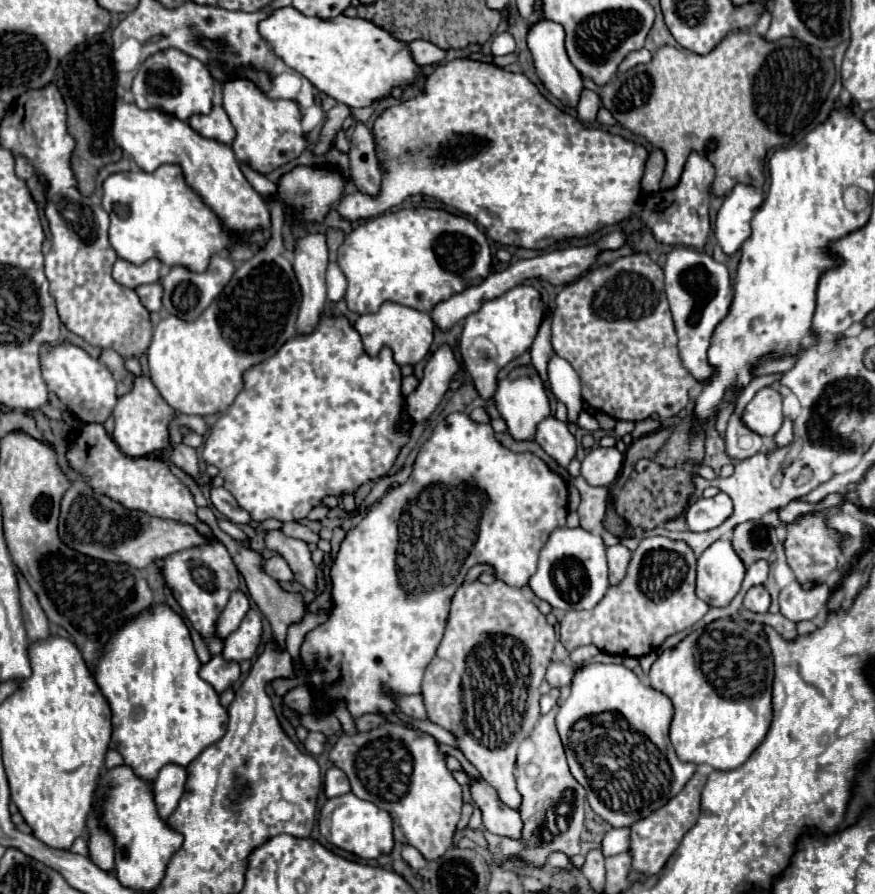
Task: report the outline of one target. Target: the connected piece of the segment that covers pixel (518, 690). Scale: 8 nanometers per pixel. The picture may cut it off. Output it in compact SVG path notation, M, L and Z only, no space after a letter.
M496 579L492 585L474 581L470 585L462 585L454 593L442 643L424 673L422 699L428 719L456 737L466 759L482 773L486 781L490 781L490 785L494 785L500 801L510 809L518 809L522 803L514 781L516 751L540 717L538 687L552 659L554 643L554 627L534 605L534 593L528 585L514 589L500 579Z

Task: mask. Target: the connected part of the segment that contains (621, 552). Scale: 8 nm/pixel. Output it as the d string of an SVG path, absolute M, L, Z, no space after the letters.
M618 543L614 547L606 549L606 559L608 559L608 571L610 571L610 583L616 585L624 579L628 563L630 563L630 551L626 545Z

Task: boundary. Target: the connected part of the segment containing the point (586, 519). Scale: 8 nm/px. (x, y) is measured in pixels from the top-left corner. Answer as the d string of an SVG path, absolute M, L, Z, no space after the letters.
M574 477L570 483L574 483L574 487L580 491L580 497L582 497L582 503L578 507L580 527L586 531L592 531L604 519L606 503L608 503L608 489L592 487L582 477Z

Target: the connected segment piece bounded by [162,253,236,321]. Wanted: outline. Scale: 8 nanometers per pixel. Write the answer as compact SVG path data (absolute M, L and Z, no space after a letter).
M216 253L212 259L210 259L210 265L204 273L194 273L182 265L176 265L172 267L172 271L162 279L162 287L164 287L164 307L170 315L176 315L180 319L186 319L186 321L192 321L196 319L216 297L218 293L226 287L226 283L230 281L230 277L234 275L234 263L230 261L230 257L222 255L222 253Z

